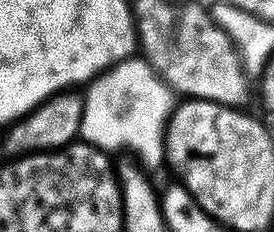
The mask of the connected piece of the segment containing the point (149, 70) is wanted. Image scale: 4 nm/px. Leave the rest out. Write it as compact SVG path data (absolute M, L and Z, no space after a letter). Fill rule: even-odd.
M135 55L133 57L126 57L122 61L116 61L108 69L103 69L97 77L93 78L85 86L86 93L84 92L84 100L82 102L82 122L80 137L81 140L87 141L90 145L96 145L99 149L103 151L111 151L110 149L131 149L135 153L137 160L141 162L143 166L149 167L149 165L162 165L164 161L164 154L166 152L166 123L170 120L171 113L174 112L174 107L176 104L176 94L161 77L158 76L158 73L150 64L145 61L141 56Z

